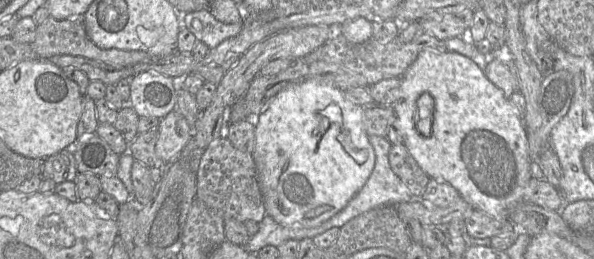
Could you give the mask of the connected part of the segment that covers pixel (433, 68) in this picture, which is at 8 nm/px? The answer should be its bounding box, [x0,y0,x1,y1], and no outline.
[392,50,533,221]

